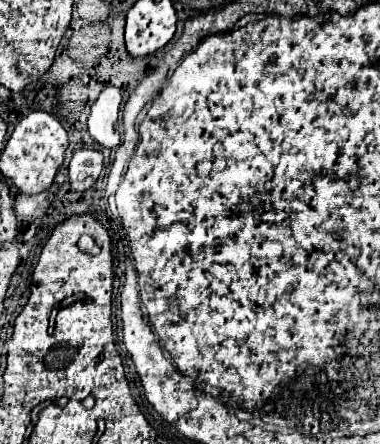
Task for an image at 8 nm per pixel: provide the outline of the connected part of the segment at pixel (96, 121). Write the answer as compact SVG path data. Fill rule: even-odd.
M106 85L100 97L92 103L92 111L88 117L88 133L98 145L106 149L114 149L120 143L120 133L118 133L120 103L122 103L122 93L118 87L112 85Z

